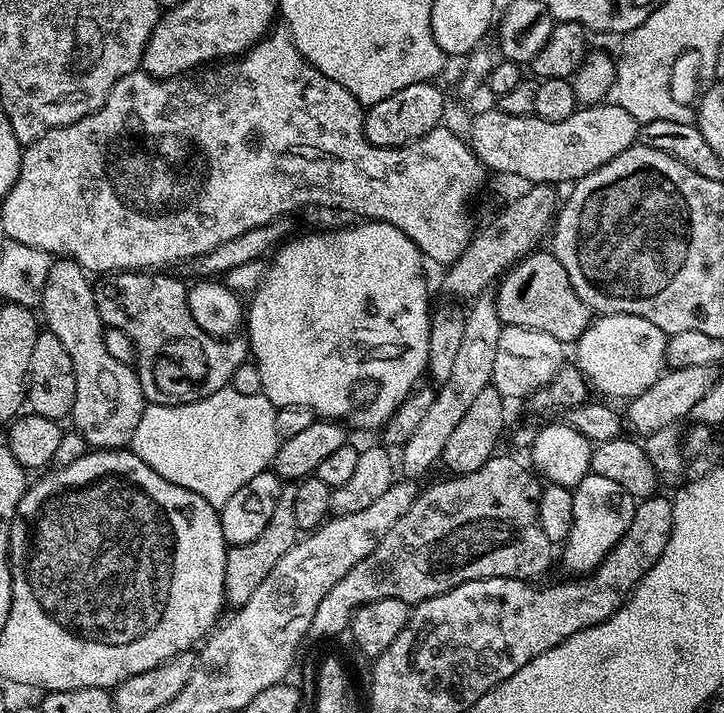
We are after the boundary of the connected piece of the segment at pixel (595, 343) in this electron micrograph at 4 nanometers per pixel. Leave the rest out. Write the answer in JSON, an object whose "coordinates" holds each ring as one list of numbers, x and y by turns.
{"coordinates":[[600,314,575,341,574,364,595,391,597,388,604,396,627,402,642,394,642,390,650,390,661,372,665,371,667,345,666,333,646,318,634,314]]}

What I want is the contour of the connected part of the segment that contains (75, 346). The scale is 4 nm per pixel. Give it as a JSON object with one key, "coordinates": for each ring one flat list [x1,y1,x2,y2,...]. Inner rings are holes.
{"coordinates":[[67,258,53,259,38,308,42,313,43,327,52,332,62,346,66,346,66,354,70,354,70,362,74,366,76,389,71,427,79,432,89,449,128,448,134,430,138,430,138,418,142,418,146,401,135,367,118,362,118,358,106,350,106,325,98,314,93,281,88,280,91,280,89,273,78,266,78,262]]}

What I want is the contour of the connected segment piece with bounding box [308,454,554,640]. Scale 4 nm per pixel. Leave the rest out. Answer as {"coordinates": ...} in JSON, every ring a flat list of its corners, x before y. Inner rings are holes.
{"coordinates":[[494,454,483,466,470,474,465,476,453,475,448,478,452,480,440,480,437,484,430,485,425,492,423,489,410,506,410,510,406,514,402,514,402,518,398,518,398,522,394,522,394,526,390,526,390,530,386,530,386,534,382,534,378,546,374,546,374,550,370,555,362,558,362,562,358,562,358,566,354,566,354,570,350,570,350,574,346,574,346,578,334,582,334,587,328,591,326,598,322,598,322,602,318,602,318,610,314,610,314,618,310,622,308,636,311,639,320,640,323,636,336,636,339,632,347,633,352,622,352,615,354,615,357,608,361,608,363,604,369,604,370,602,378,602,382,598,398,598,410,606,415,606,421,600,434,598,446,590,454,590,454,586,462,586,462,582,481,580,482,578,514,578,515,580,532,582,537,579,535,576,542,575,552,564,554,545,546,538,546,534,542,534,542,526,538,522,541,481,531,467,526,466,526,468,523,468,514,457,500,455]]}

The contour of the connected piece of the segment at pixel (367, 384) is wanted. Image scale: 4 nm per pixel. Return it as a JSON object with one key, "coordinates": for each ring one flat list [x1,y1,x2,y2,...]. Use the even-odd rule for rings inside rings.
{"coordinates":[[384,220,352,223,356,224,349,228,336,228,333,232,312,232,309,236,293,235,275,249,271,257,272,265,266,268,260,283,251,293,252,301,249,299,246,304,246,339,251,359,258,366,258,374,262,374,262,394,273,406,306,406,317,417,326,420,343,422,348,426,353,424,356,428,380,430,398,410,400,403,412,395,418,384,416,379,425,375,428,366,432,317,430,307,428,308,428,284,424,281,425,261,416,243,406,238,406,234,398,230,398,226,390,226]]}

